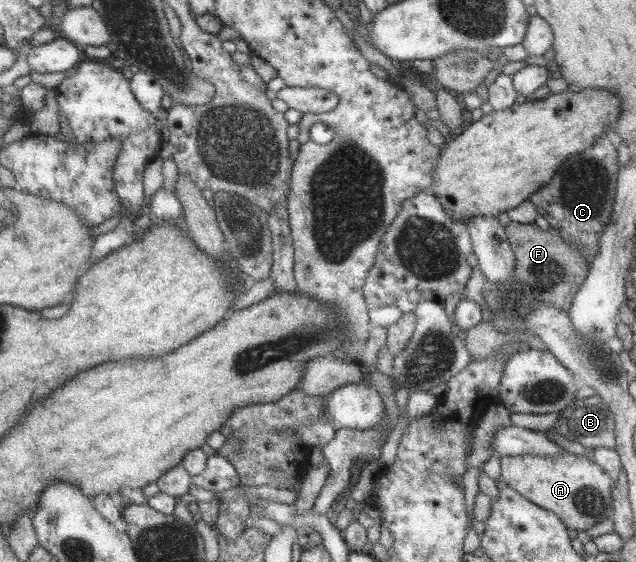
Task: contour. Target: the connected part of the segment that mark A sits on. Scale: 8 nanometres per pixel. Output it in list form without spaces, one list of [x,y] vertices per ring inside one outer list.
[[[563,451],[558,456],[502,455],[499,461],[500,479],[506,486],[532,504],[553,512],[572,530],[588,530],[597,522],[612,516],[612,487],[618,486],[615,479],[590,457]]]

